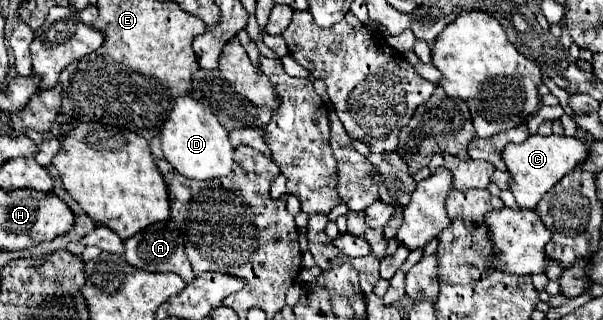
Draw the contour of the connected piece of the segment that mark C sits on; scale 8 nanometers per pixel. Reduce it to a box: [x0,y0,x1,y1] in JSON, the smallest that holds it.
[503,134,587,208]

